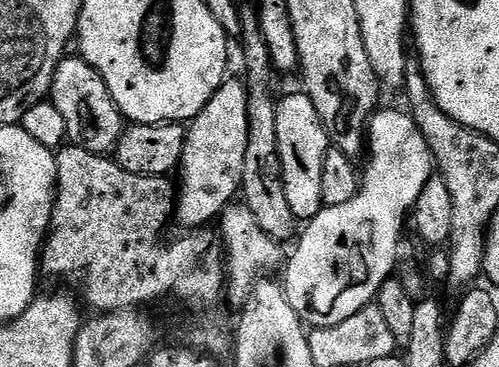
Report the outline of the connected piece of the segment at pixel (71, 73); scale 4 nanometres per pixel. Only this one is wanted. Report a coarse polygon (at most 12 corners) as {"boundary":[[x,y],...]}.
{"boundary":[[64,57],[50,101],[71,145],[105,156],[126,119],[83,57]]}

